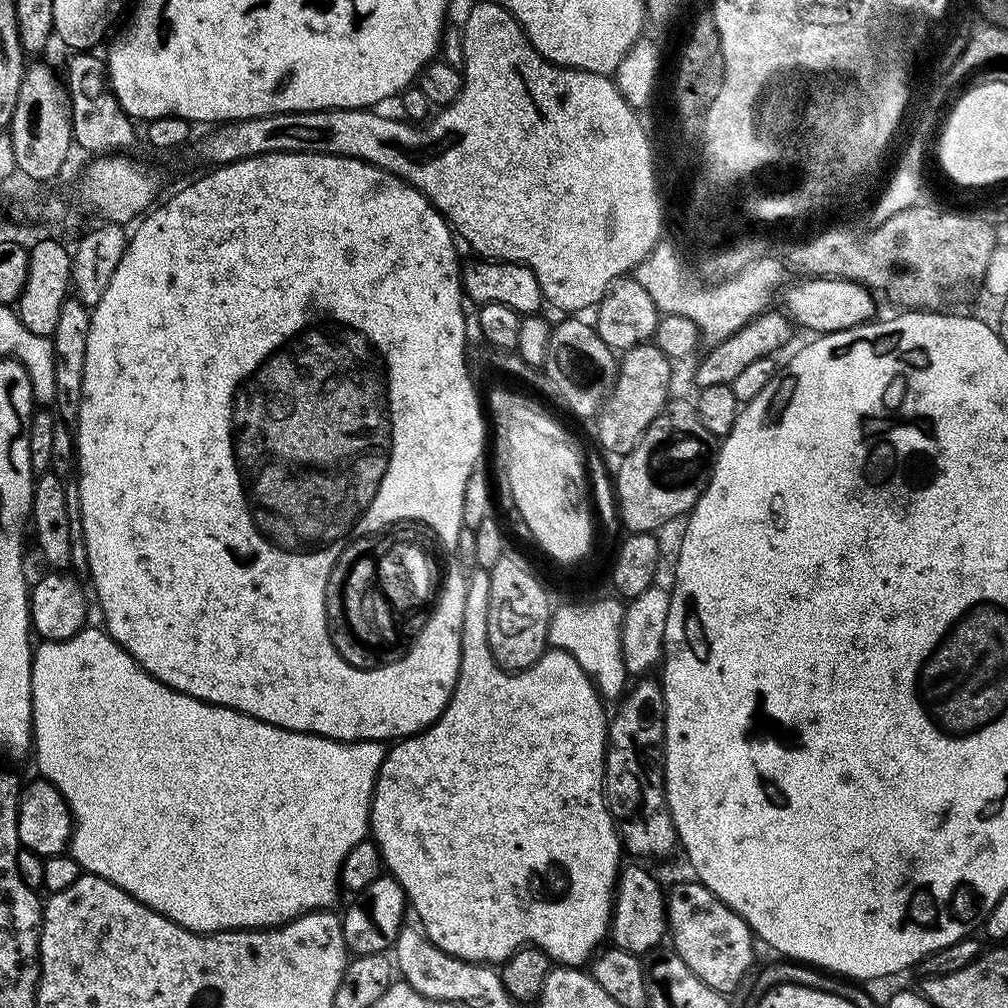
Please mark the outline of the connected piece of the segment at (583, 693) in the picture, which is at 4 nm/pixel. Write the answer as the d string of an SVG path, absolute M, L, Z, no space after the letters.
M473 571L467 581L466 610L462 614L460 635L460 669L452 697L435 724L414 736L395 741L387 749L380 771L376 773L376 785L372 791L370 836L380 847L387 875L402 886L411 911L416 911L415 919L419 927L430 938L430 942L438 946L438 950L446 950L446 954L459 960L468 960L472 964L500 966L519 948L531 946L541 948L557 965L580 968L587 965L609 939L612 902L622 867L622 841L604 796L604 754L608 746L609 721L606 712L604 716L606 704L586 670L571 654L560 648L545 651L538 662L522 672L505 672L488 649L488 572Z

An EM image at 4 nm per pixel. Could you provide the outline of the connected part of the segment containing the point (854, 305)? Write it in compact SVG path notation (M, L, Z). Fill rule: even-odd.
M800 278L797 284L789 283L783 289L786 313L793 325L809 328L812 334L837 332L871 321L877 315L877 297L853 280L831 278Z

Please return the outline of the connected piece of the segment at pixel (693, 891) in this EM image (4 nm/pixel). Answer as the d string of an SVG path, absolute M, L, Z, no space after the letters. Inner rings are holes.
M691 882L692 884L680 884L677 886L673 892L669 891L667 893L666 899L668 902L668 930L670 933L670 944L672 940L672 944L674 947L675 955L678 955L682 958L682 962L686 962L686 966L690 966L690 970L694 970L694 974L698 978L702 978L702 982L706 982L706 986L710 986L715 992L719 992L721 994L732 994L732 991L735 990L736 987L739 986L740 983L744 980L744 975L751 973L754 968L754 933L751 928L748 927L748 923L742 919L734 910L730 910L724 905L720 899L711 892L705 884L699 882Z

